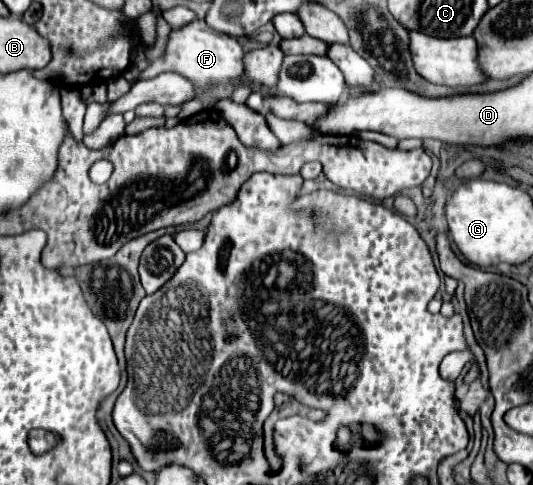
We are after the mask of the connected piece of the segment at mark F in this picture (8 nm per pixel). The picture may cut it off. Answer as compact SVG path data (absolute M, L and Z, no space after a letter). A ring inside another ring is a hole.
M194 20L194 22L190 22L182 28L176 28L168 34L164 54L156 62L152 62L144 72L141 72L138 80L154 78L162 72L182 74L184 78L190 78L196 84L196 88L200 92L198 98L204 102L204 106L212 108L216 100L230 98L230 94L234 90L232 80L236 80L244 74L242 56L244 56L244 50L238 44L238 40L212 30L204 20ZM212 82L216 84L216 88L212 88L210 92L204 92L204 86L212 84Z

